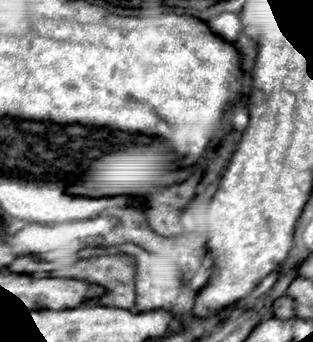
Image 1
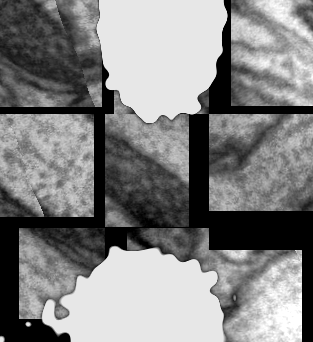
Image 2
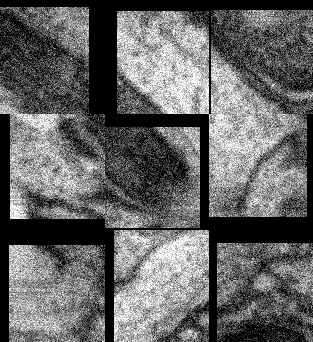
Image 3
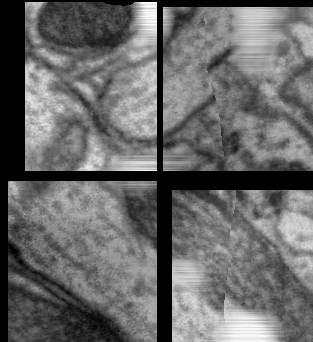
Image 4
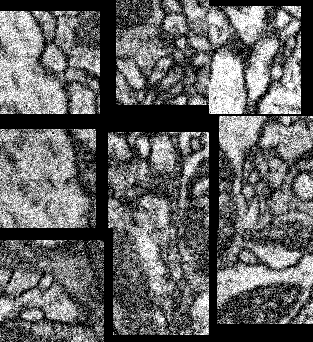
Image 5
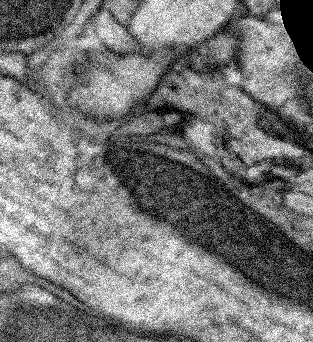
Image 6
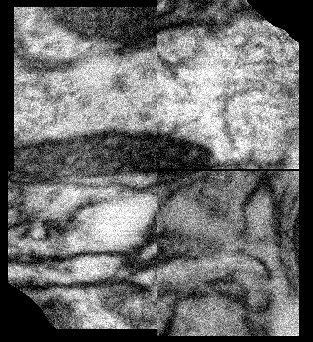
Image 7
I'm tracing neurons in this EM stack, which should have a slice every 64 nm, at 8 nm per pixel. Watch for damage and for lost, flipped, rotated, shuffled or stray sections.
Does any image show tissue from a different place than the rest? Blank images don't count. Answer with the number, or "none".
5

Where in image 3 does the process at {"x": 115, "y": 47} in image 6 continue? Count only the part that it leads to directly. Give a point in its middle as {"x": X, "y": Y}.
{"x": 189, "y": 337}

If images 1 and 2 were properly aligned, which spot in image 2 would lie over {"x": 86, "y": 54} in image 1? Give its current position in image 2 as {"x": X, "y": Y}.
{"x": 50, "y": 131}

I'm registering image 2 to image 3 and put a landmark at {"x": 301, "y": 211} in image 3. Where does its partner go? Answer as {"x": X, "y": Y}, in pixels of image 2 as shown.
{"x": 305, "y": 193}

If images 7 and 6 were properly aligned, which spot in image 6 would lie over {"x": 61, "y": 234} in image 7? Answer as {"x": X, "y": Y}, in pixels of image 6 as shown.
{"x": 271, "y": 164}

